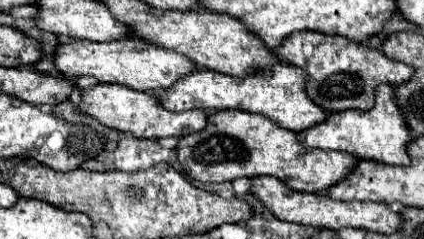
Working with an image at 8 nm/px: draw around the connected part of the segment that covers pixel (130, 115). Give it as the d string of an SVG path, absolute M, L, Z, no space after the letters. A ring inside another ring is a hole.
M98 83L94 87L88 87L82 91L82 101L76 105L76 111L94 117L100 125L122 131L122 133L132 133L138 139L160 139L160 137L182 137L182 133L190 135L206 127L206 113L202 109L192 109L192 111L180 111L172 113L166 111L156 95L150 93L140 93L122 85L106 85Z

